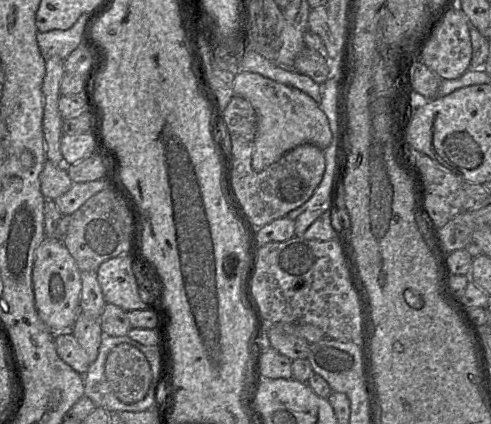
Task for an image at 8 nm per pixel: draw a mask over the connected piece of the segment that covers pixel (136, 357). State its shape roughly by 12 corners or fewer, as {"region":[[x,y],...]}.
{"region":[[127,343],[110,351],[105,375],[126,404],[152,380],[144,354]]}

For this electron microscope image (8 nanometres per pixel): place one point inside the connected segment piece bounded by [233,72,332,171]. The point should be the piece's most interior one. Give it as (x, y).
(286, 117)

